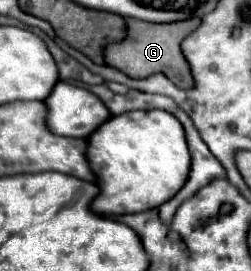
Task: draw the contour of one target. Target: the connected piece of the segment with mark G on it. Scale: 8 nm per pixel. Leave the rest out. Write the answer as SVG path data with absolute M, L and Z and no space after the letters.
M124 19L124 21L126 21L126 37L118 43L110 43L104 47L106 65L116 67L122 73L136 79L154 73L164 73L172 83L176 83L182 89L194 85L194 79L190 75L190 65L182 55L180 43L190 31L194 31L194 27L198 27L200 19L186 19L174 23L146 23L140 19Z

